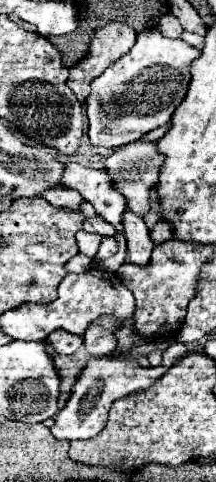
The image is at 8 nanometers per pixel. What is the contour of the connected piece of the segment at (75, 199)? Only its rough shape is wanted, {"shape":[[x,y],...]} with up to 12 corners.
{"shape":[[44,190],[42,196],[58,208],[78,210],[82,196],[78,192]]}

